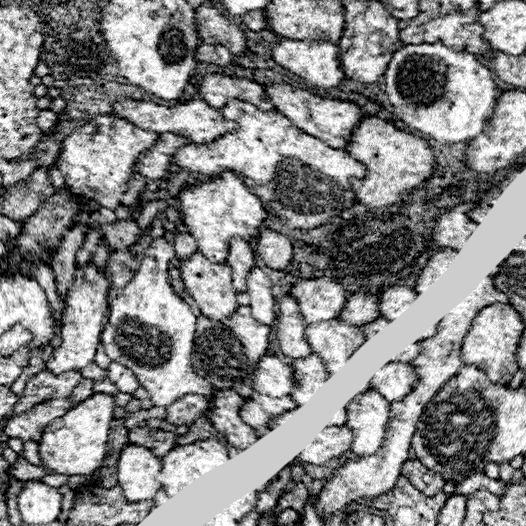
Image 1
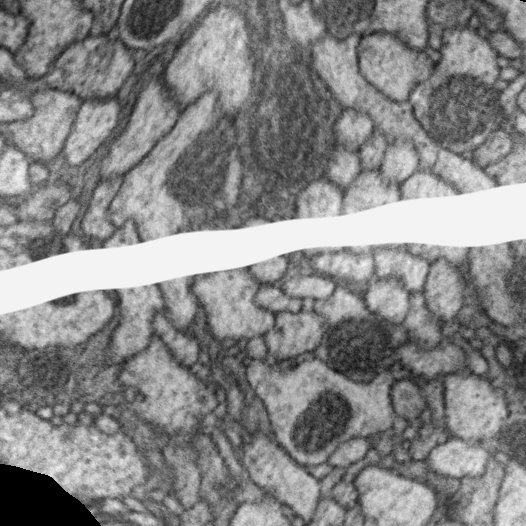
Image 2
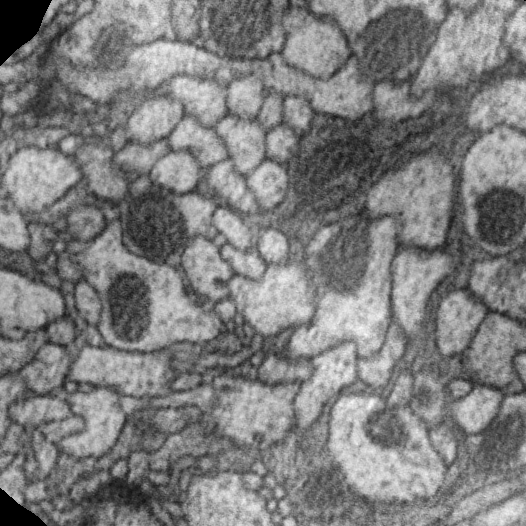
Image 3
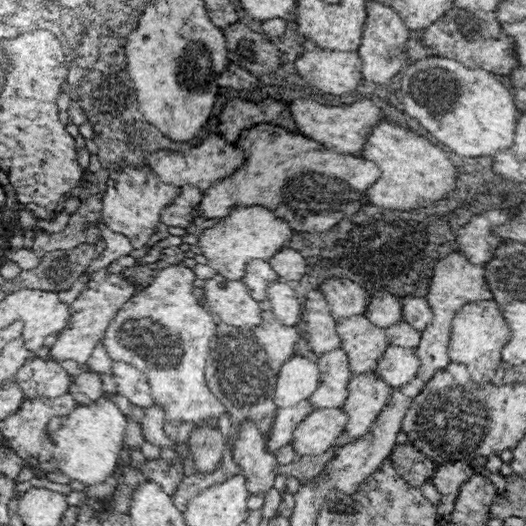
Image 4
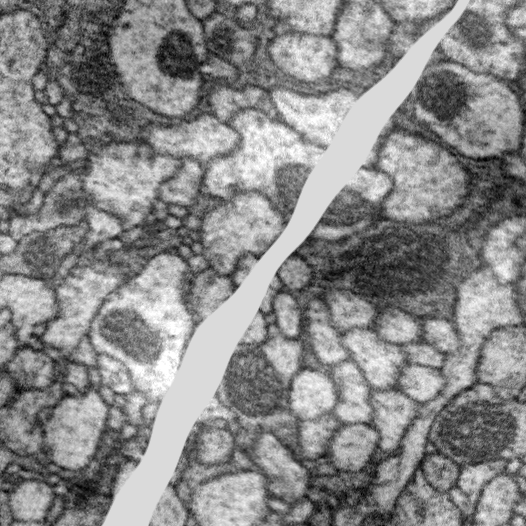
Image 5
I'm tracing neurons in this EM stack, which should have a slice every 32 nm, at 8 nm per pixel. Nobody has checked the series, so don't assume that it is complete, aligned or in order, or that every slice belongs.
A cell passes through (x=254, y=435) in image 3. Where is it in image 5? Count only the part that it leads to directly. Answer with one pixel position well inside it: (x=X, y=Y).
(x=124, y=178)

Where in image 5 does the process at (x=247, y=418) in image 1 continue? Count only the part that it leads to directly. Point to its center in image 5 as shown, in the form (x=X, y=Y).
(x=316, y=437)

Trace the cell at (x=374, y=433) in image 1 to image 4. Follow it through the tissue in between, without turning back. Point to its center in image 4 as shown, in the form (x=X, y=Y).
(x=366, y=400)

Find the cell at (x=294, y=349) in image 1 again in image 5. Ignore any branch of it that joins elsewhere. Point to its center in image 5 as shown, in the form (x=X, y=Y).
(x=327, y=342)

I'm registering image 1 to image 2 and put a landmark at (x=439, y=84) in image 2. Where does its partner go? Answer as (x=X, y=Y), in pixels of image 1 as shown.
(x=486, y=398)

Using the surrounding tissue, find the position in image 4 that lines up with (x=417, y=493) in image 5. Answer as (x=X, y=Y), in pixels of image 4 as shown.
(x=384, y=482)

